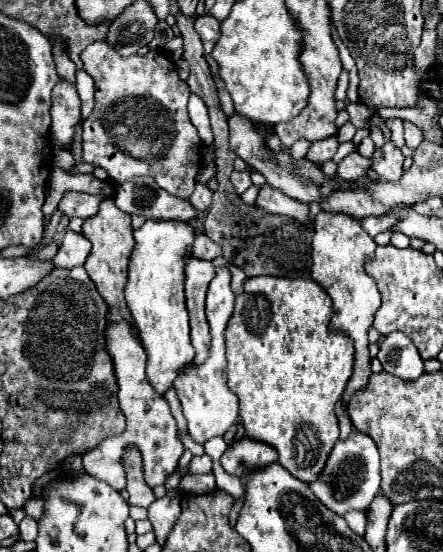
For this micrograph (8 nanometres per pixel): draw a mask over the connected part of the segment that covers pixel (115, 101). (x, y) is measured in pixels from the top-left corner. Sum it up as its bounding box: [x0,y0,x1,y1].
[80,41,202,199]

